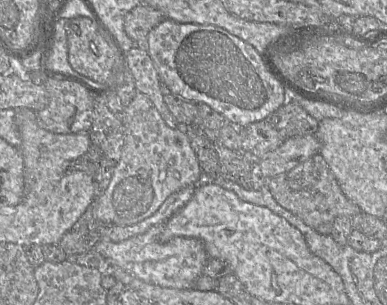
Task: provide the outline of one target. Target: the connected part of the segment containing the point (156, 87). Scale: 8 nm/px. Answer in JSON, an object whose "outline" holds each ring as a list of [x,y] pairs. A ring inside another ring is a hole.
{"outline":[[[136,45],[127,52],[126,62],[134,77],[137,91],[150,98],[168,127],[177,129],[178,122],[164,101],[161,80],[148,52]]]}

